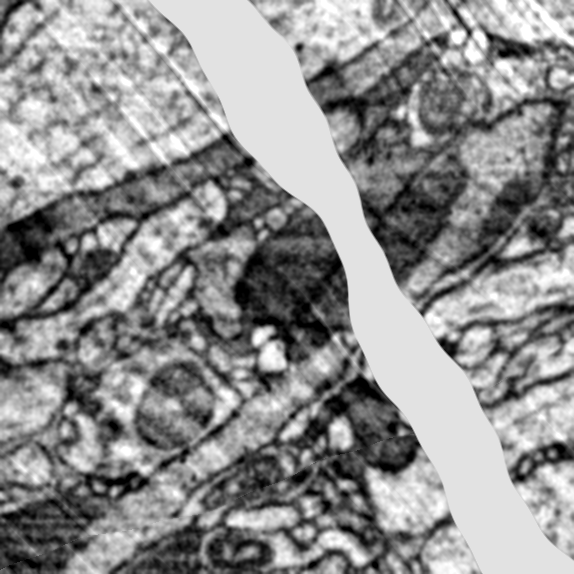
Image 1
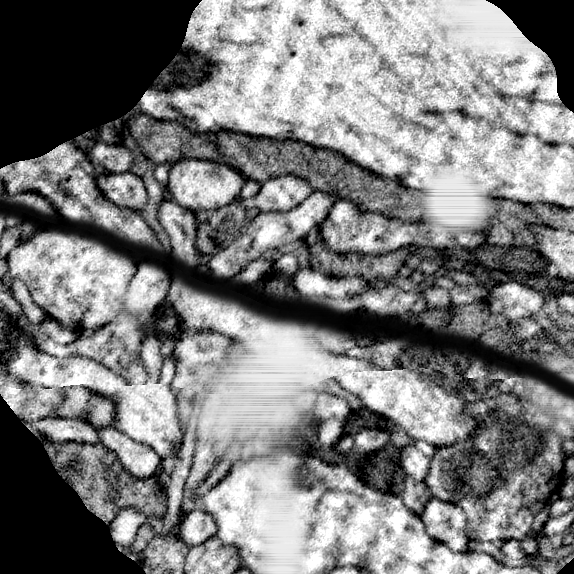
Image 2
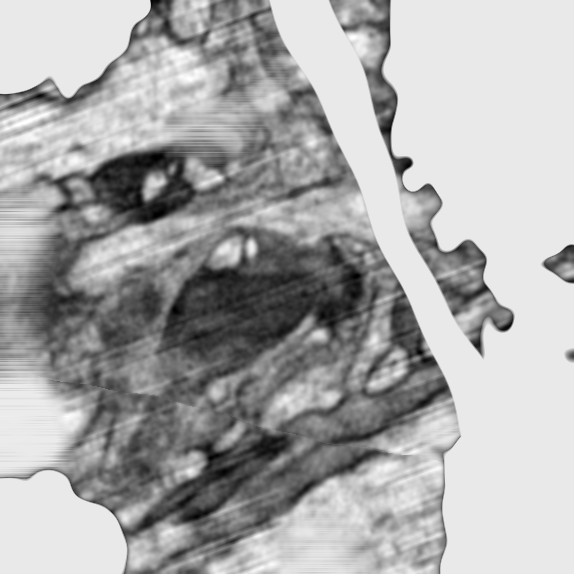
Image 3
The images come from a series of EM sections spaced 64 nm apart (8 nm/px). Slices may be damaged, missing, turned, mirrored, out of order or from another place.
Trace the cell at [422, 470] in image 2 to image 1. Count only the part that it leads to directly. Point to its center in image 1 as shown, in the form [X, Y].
[479, 342]

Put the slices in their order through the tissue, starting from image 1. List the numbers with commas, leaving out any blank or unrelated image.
1, 3, 2

